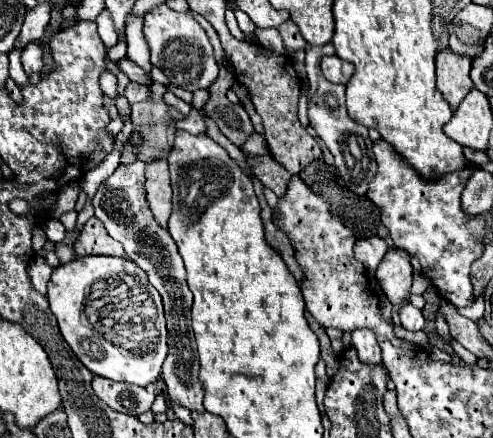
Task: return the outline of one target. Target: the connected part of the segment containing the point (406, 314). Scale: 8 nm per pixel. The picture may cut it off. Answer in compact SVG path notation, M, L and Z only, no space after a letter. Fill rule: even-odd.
M406 304L400 308L400 324L406 330L422 330L424 328L424 316L422 310L418 310L412 304Z

